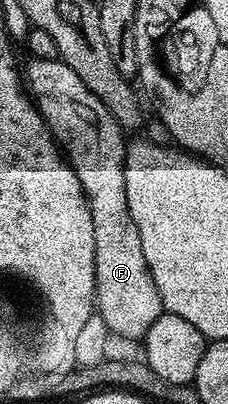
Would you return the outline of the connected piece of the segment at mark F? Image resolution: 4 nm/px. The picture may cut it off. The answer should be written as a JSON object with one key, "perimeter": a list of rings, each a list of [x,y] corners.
{"perimeter":[[[32,57],[29,62],[24,73],[28,75],[26,81],[35,104],[54,137],[64,146],[89,201],[96,245],[97,314],[106,323],[111,336],[145,340],[154,322],[163,315],[164,308],[147,258],[144,257],[140,231],[128,207],[125,169],[128,143],[124,141],[125,132],[111,111],[67,63],[56,57]]]}

